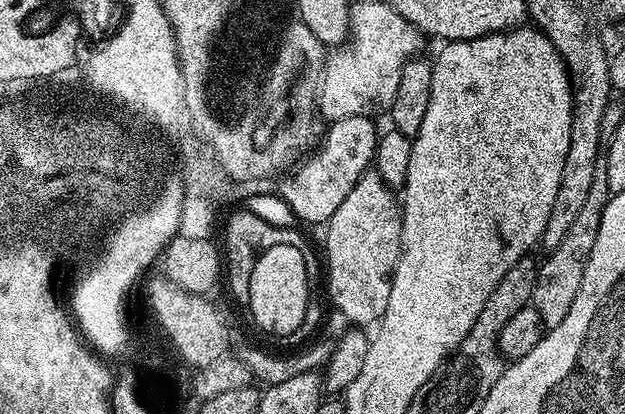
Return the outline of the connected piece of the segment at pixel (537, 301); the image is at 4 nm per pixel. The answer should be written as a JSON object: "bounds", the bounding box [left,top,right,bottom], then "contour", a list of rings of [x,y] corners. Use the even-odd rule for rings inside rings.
{"bounds":[531,170,608,329],"contour":[[[603,170],[594,174],[594,186],[590,186],[590,194],[586,194],[586,203],[582,211],[576,215],[570,231],[562,237],[562,242],[547,253],[548,257],[535,269],[536,283],[532,286],[531,307],[538,310],[545,329],[558,326],[562,318],[570,311],[574,302],[574,294],[578,294],[578,286],[582,286],[582,274],[586,274],[586,262],[590,258],[590,250],[594,250],[594,242],[598,242],[598,226],[602,226],[602,214],[608,204],[608,183]]]}

